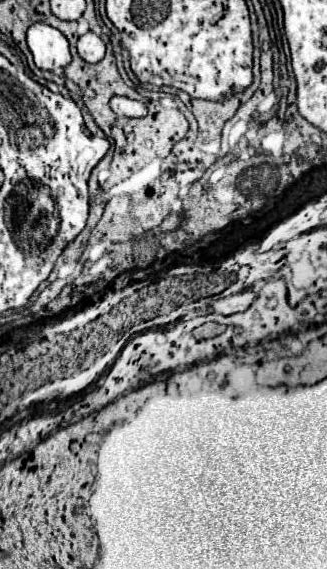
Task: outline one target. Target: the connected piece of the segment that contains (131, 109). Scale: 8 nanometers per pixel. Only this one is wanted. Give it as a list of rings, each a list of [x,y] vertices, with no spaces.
[[[113,96],[111,98],[111,110],[119,116],[127,116],[127,118],[143,118],[147,114],[147,108],[143,102],[139,100],[131,100],[125,96]]]

